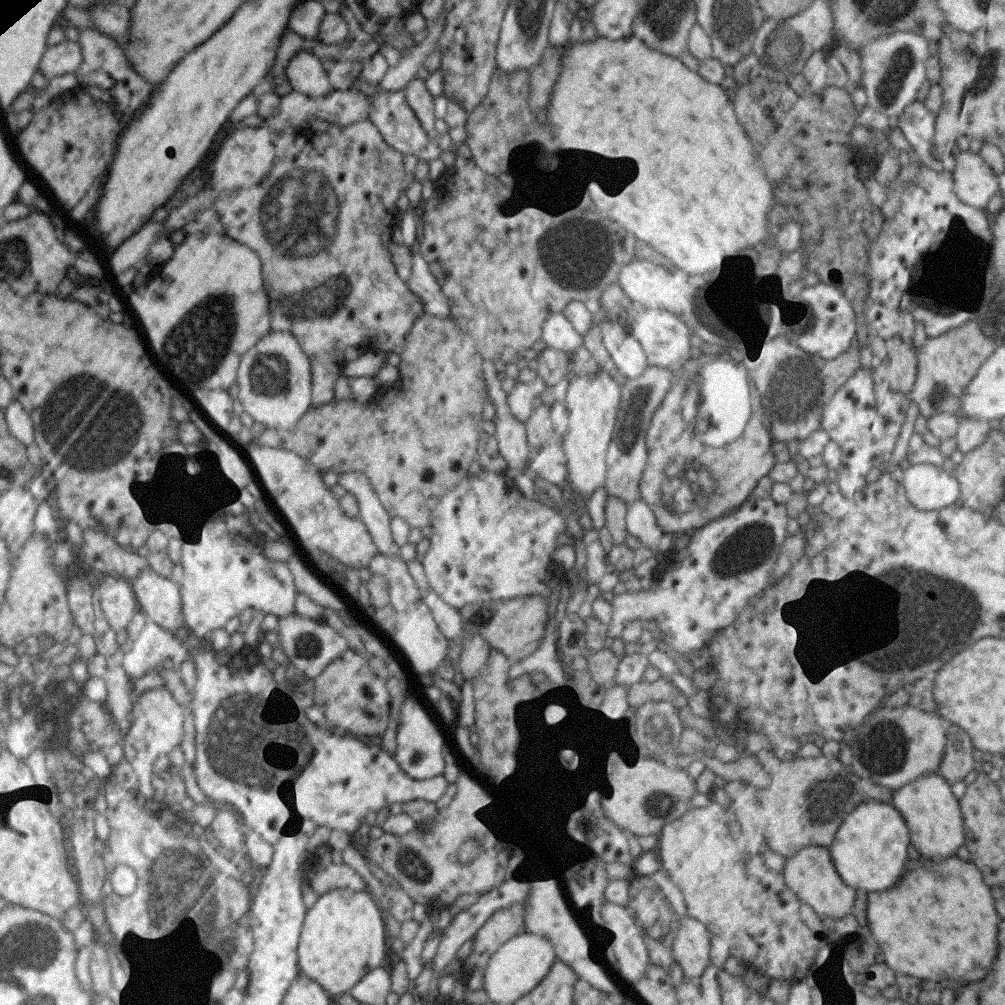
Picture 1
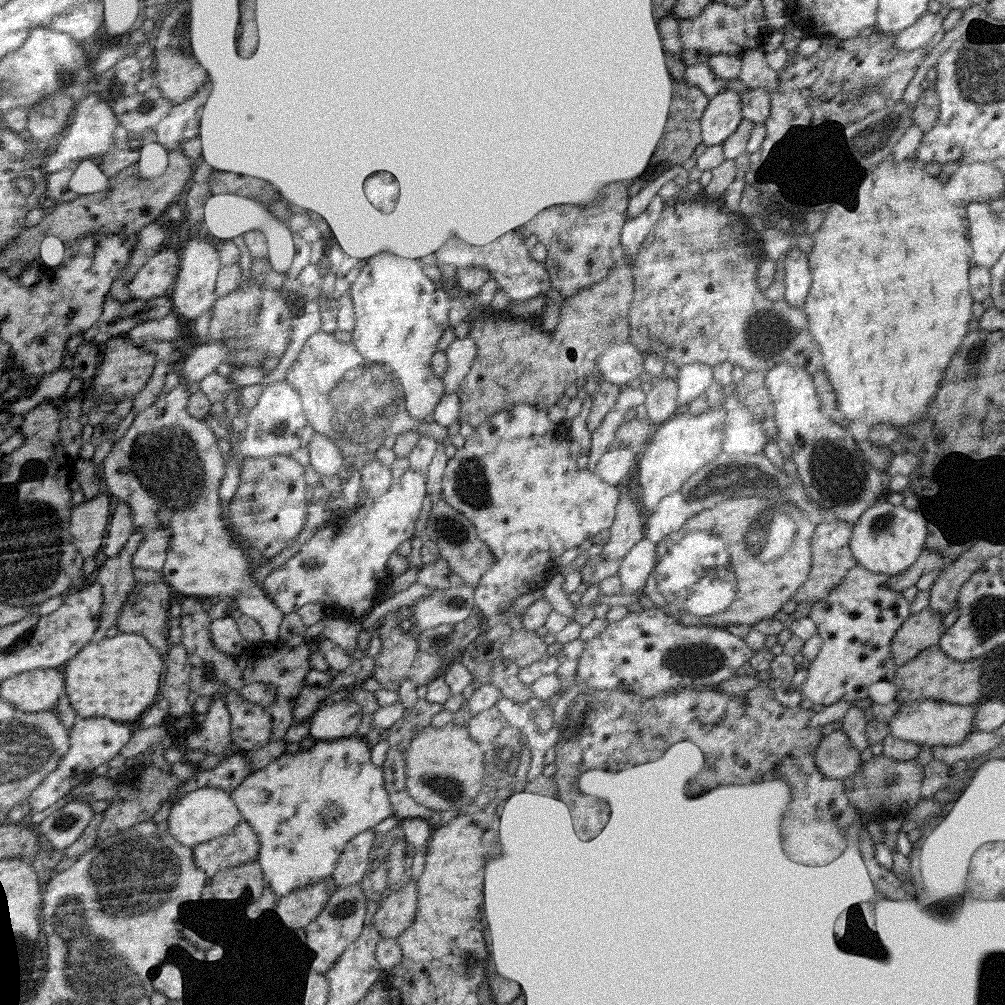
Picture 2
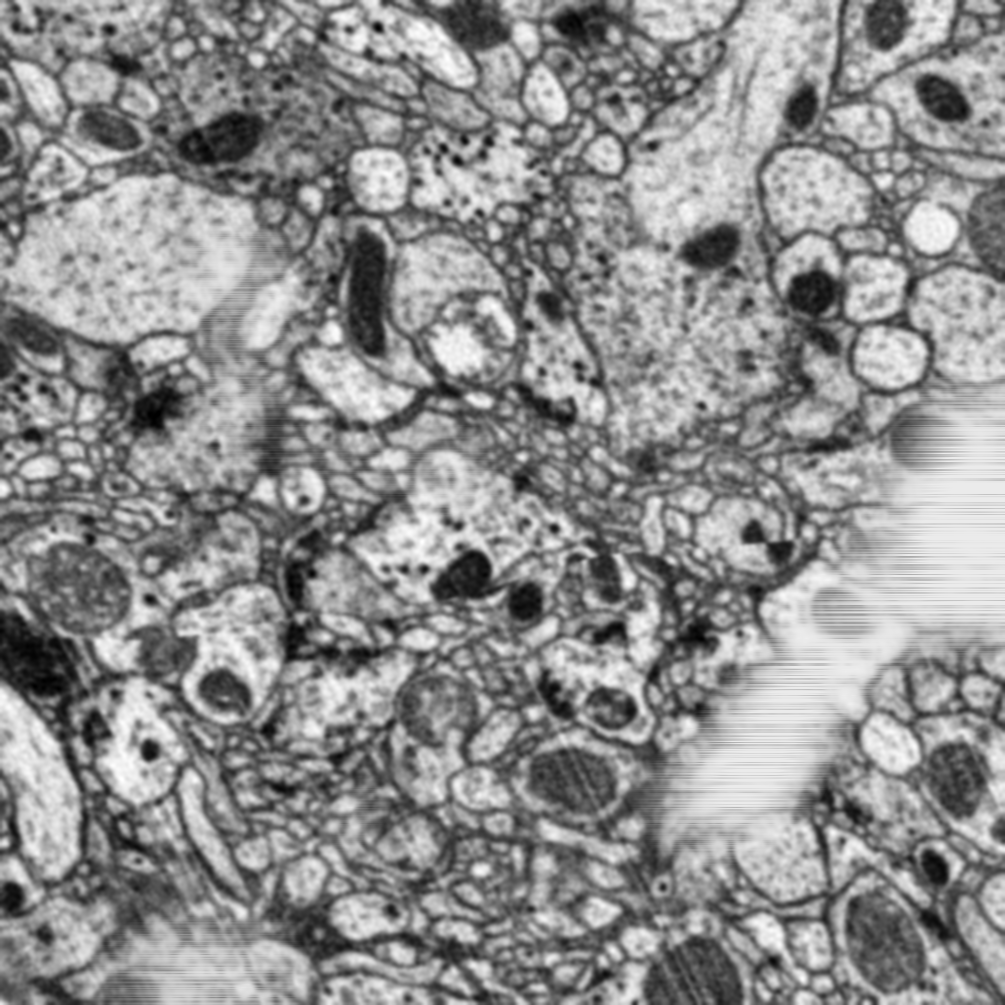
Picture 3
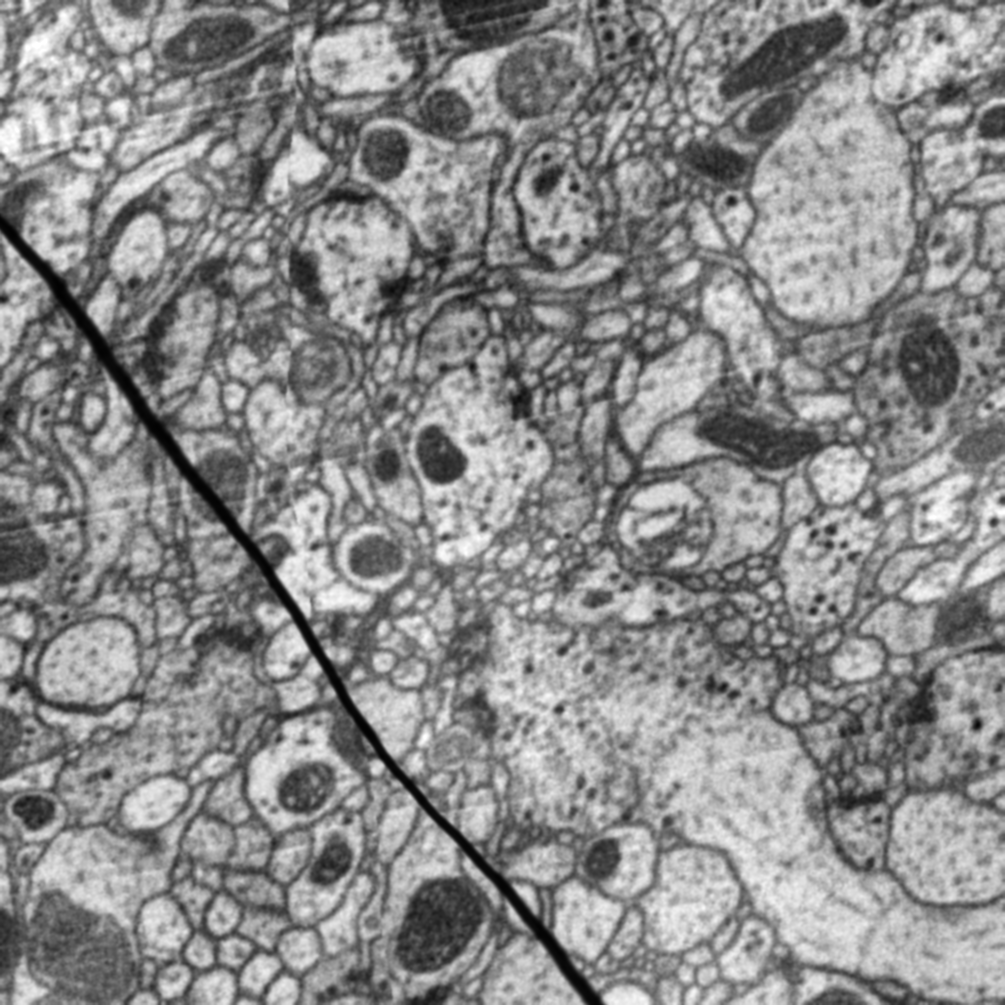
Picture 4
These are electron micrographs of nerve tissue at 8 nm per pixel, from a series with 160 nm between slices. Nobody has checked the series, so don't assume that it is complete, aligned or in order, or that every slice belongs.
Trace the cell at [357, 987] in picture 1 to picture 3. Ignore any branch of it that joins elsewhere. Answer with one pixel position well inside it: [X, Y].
[848, 854]

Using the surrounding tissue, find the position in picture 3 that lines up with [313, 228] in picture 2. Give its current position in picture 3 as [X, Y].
[290, 813]

